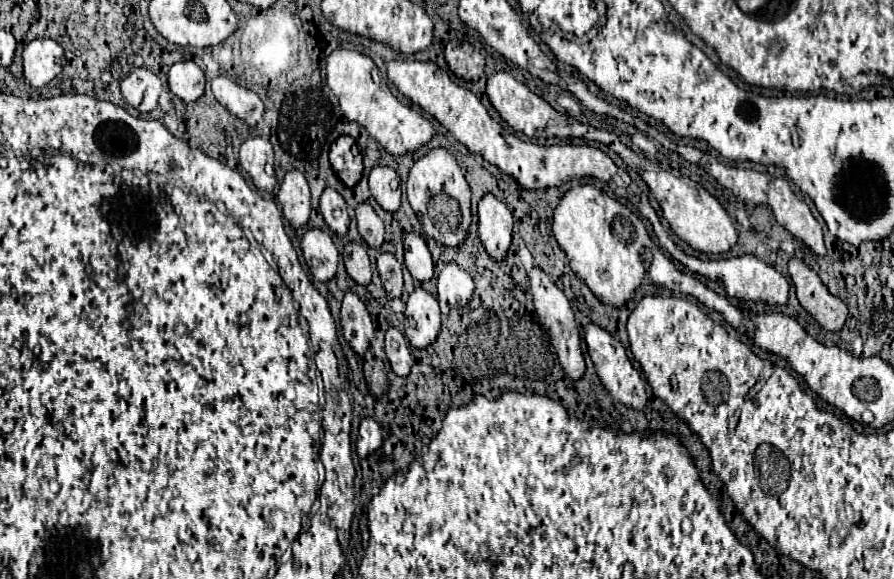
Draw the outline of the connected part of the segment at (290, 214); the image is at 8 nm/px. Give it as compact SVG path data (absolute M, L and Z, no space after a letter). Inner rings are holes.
M293 169L285 173L277 199L283 207L283 215L293 227L301 227L307 223L311 213L311 193L309 193L307 179L301 171Z

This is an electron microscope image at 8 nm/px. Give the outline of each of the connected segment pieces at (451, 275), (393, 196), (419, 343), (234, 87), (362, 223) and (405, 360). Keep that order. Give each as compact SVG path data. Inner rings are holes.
M447 263L437 279L439 295L445 295L449 305L467 305L473 295L473 277L457 267L457 263Z
M377 165L369 173L369 189L385 211L397 211L401 205L399 175L391 167Z
M417 287L409 295L405 309L405 337L409 339L411 347L425 349L435 341L439 329L441 329L441 317L437 299L423 287Z
M221 75L211 81L215 99L225 105L233 115L237 115L247 125L255 125L263 115L263 101L251 89L235 83L233 79Z
M359 203L355 207L355 219L357 219L357 229L359 235L365 239L369 247L381 247L383 237L385 237L385 225L375 213L375 209L369 203Z
M389 327L385 333L385 353L387 353L387 359L391 363L391 369L397 375L401 375L401 377L409 375L413 359L411 359L411 353L409 353L409 347L407 347L403 333L395 327Z

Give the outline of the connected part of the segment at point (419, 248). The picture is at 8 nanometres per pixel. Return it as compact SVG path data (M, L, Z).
M409 231L403 239L405 247L405 267L417 281L429 281L433 277L433 261L427 249L425 237Z

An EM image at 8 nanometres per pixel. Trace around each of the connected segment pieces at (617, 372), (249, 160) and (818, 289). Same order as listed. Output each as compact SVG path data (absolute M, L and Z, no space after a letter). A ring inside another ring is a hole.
M595 323L585 325L585 341L587 341L587 349L589 349L589 357L595 365L595 371L601 379L601 383L605 385L605 389L623 405L633 407L633 409L643 409L647 399L645 399L645 387L643 387L643 379L639 375L639 371L631 365L623 345L619 339L615 339L611 333L607 333L605 329L601 329Z
M249 137L239 151L239 163L261 191L271 191L277 183L273 171L273 147L263 137Z
M797 257L789 261L789 275L797 289L799 303L819 321L819 325L827 331L841 329L847 319L847 305L829 293L819 275Z

